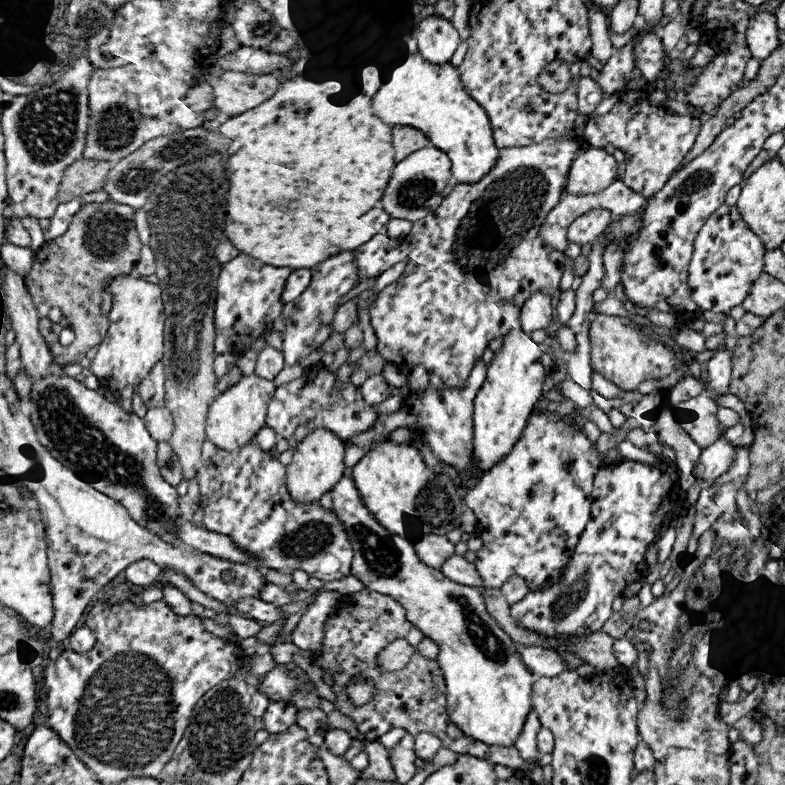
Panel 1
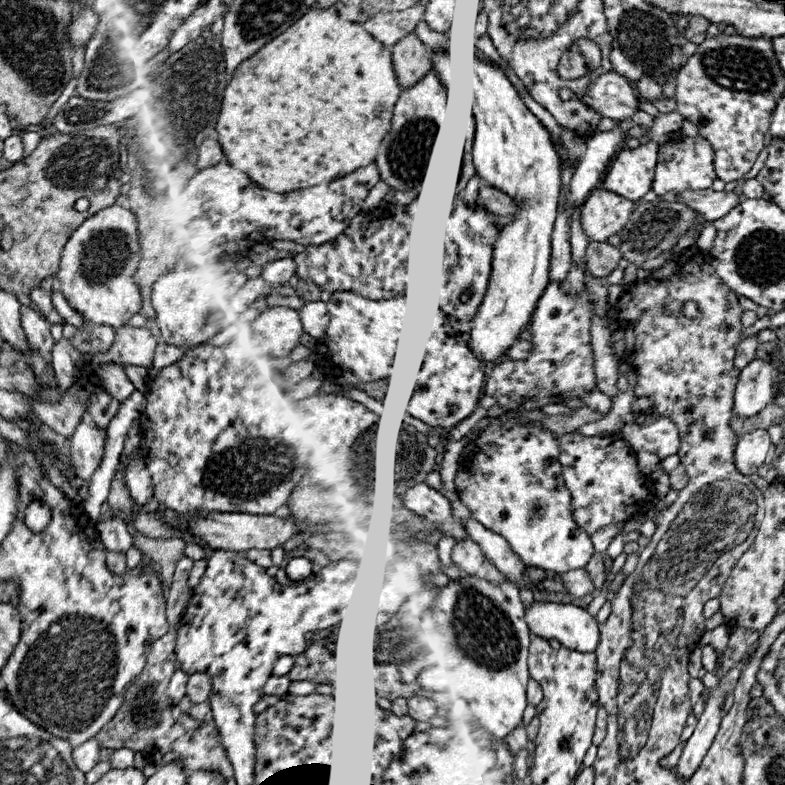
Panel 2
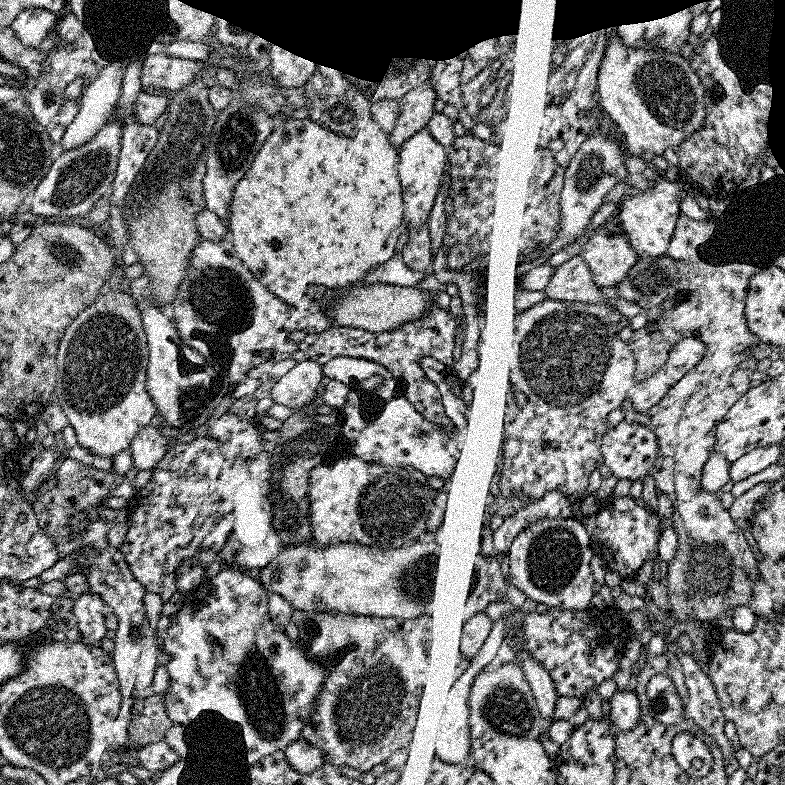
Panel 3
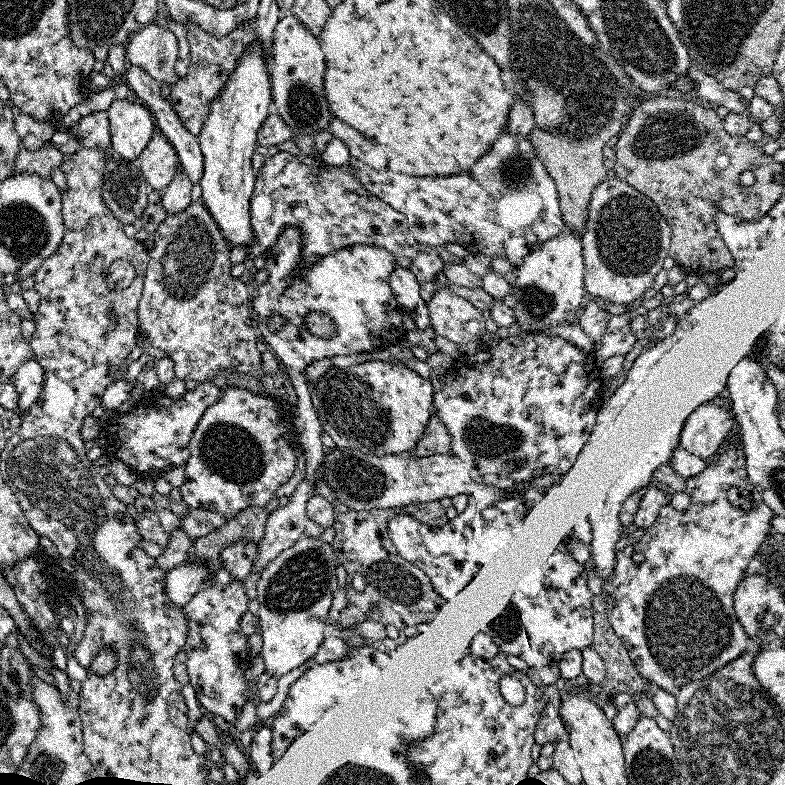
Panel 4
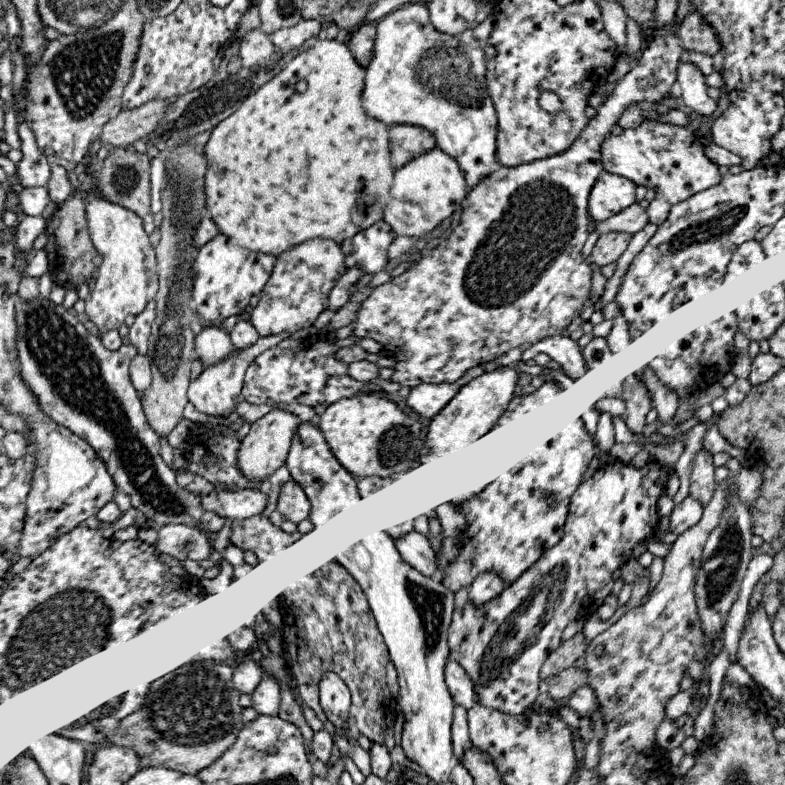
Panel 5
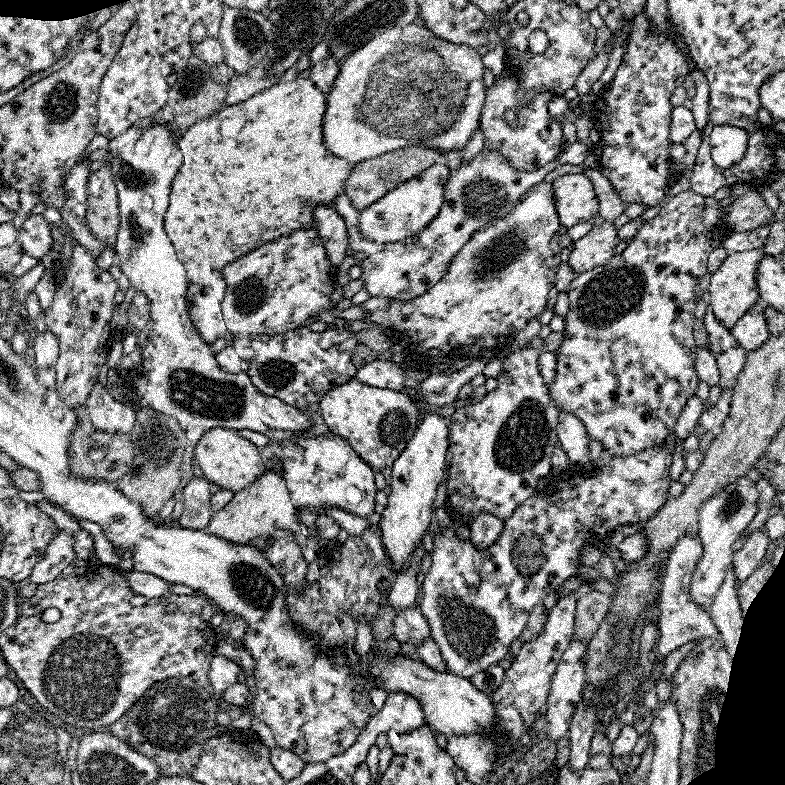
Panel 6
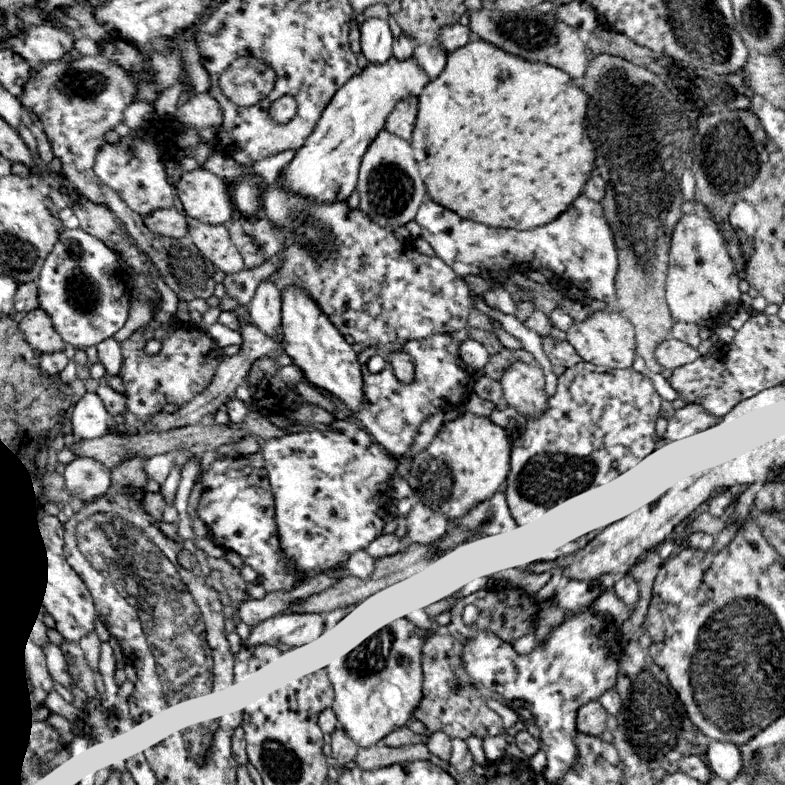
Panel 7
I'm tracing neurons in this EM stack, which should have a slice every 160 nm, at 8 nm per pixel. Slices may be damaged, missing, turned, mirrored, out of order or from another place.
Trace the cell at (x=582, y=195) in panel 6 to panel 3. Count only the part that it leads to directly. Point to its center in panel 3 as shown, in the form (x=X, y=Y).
(x=646, y=218)

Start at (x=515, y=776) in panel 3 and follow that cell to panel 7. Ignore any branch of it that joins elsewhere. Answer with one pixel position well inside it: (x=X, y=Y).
(x=376, y=673)

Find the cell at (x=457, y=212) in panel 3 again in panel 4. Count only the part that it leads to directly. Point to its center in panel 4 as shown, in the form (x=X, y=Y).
(x=212, y=62)

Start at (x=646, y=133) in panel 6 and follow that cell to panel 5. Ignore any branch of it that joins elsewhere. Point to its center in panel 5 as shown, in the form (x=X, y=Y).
(x=665, y=158)

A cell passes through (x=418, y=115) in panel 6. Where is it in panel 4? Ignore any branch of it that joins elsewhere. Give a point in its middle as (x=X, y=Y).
(x=229, y=134)

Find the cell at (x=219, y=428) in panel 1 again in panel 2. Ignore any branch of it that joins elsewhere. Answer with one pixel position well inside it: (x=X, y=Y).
(x=190, y=306)

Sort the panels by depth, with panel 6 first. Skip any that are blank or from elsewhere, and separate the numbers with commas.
6, 5, 1, 7, 2, 4, 3

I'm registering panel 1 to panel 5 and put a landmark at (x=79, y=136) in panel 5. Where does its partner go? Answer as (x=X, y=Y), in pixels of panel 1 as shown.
(x=51, y=192)

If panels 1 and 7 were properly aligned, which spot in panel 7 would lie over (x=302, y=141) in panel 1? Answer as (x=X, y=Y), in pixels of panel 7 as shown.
(x=504, y=108)

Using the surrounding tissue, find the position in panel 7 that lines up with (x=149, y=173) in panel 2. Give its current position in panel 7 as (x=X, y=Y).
(x=662, y=180)

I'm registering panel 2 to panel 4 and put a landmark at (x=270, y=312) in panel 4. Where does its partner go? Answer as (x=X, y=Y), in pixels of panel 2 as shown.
(x=465, y=384)

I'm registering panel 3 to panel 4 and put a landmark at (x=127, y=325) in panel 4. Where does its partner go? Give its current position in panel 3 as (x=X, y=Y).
(x=635, y=407)

